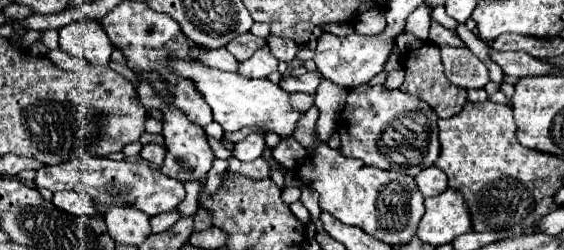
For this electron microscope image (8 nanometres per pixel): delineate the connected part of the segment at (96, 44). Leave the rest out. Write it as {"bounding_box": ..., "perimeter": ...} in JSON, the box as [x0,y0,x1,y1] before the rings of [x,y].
{"bounding_box":[60,20,112,66],"perimeter":[[[96,20],[72,22],[60,32],[60,48],[72,56],[84,58],[90,64],[110,66],[112,42]]]}

